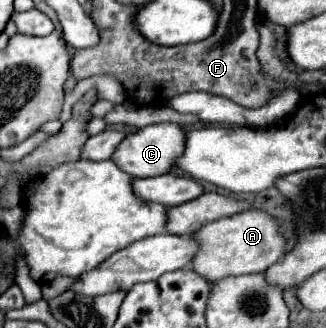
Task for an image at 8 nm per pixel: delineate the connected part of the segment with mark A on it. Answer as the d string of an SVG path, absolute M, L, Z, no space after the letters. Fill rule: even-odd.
M248 209L236 213L232 217L216 219L190 235L198 243L198 251L194 253L188 269L202 275L208 283L218 283L230 275L250 275L262 273L272 263L276 263L284 255L284 237L280 235L278 225L264 211Z

